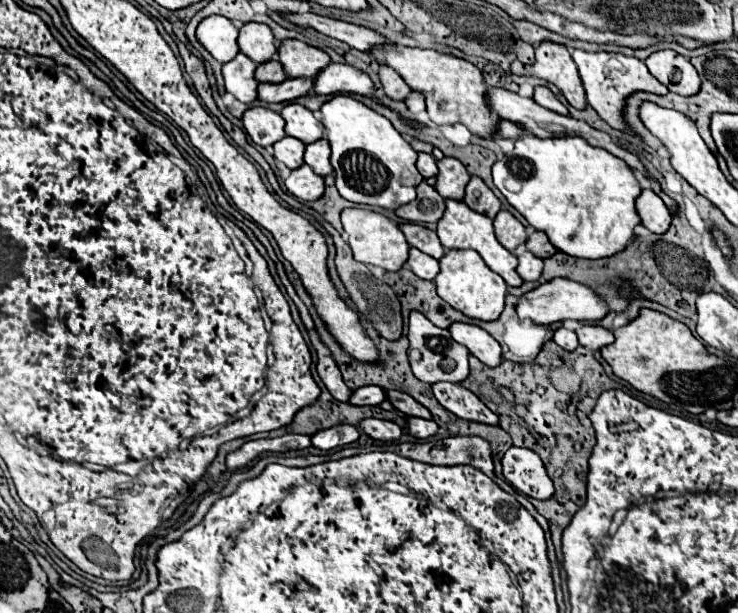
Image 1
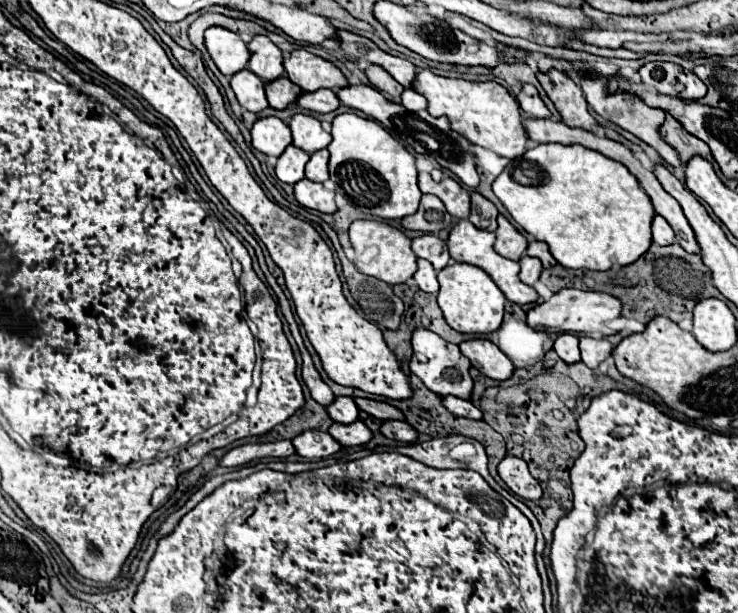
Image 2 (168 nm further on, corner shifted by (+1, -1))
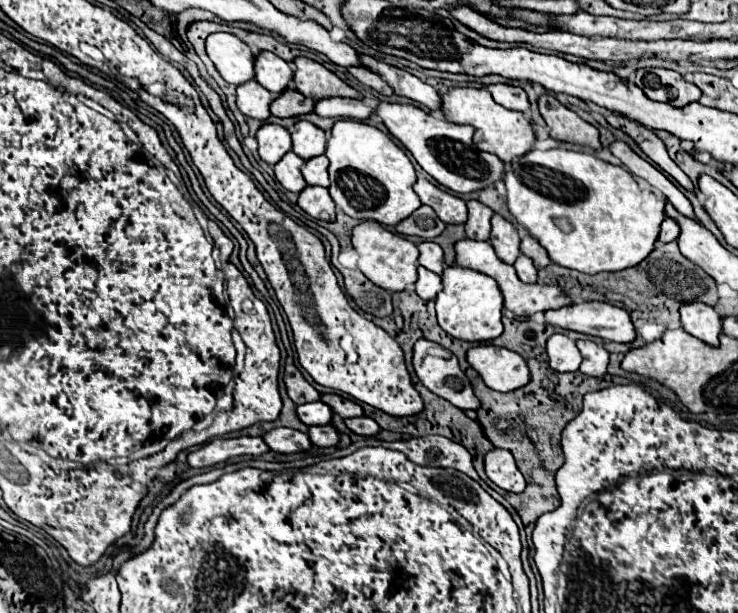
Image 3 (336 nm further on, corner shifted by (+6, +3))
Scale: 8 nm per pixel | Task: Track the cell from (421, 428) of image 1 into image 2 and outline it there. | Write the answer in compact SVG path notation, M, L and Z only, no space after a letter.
M384 421L380 433L388 439L396 439L396 441L404 441L404 443L418 441L418 431L406 421Z

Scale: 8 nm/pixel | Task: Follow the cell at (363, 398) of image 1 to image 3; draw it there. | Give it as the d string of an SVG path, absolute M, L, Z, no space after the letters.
M321 401L297 405L295 413L297 413L297 419L305 425L327 425L333 417L331 409L327 409L327 405L323 405Z

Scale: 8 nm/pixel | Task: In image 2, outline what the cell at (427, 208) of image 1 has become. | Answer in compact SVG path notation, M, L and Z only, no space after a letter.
M422 195L420 207L416 213L402 217L402 227L414 229L414 231L424 231L424 233L438 233L440 229L450 227L452 215L444 209L444 203L434 197L434 195Z

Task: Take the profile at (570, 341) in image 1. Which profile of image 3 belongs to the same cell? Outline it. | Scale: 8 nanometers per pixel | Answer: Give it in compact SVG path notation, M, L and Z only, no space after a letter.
M555 333L549 337L547 357L549 357L549 367L557 373L573 373L581 365L581 353L575 341L561 333Z

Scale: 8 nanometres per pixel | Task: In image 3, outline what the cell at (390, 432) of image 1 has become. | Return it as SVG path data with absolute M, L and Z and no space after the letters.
M331 425L309 427L307 435L309 435L311 445L315 445L315 447L333 447L339 441L339 433Z

